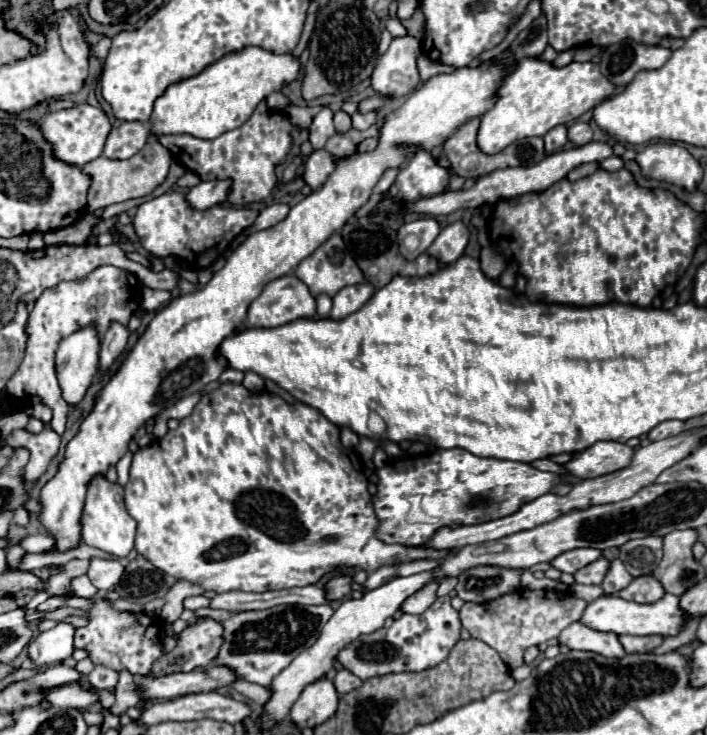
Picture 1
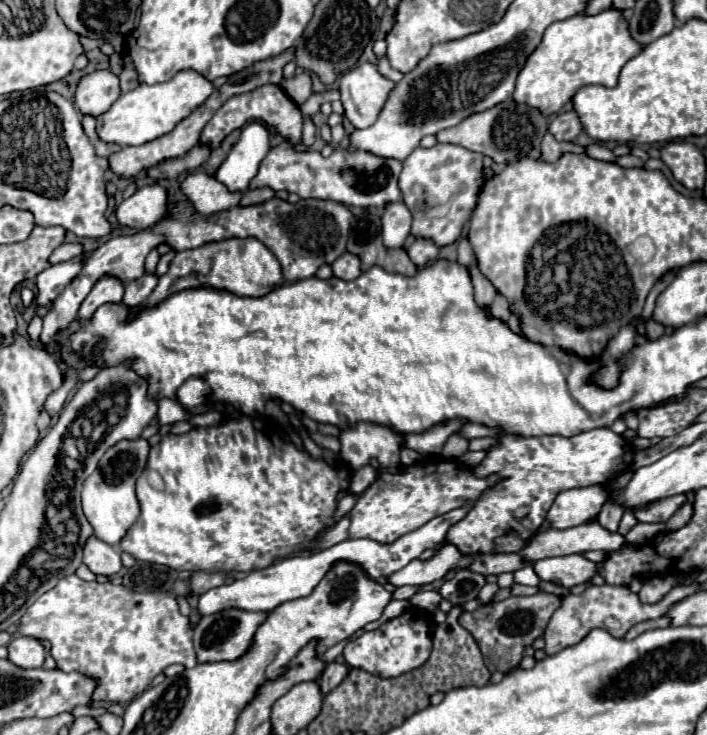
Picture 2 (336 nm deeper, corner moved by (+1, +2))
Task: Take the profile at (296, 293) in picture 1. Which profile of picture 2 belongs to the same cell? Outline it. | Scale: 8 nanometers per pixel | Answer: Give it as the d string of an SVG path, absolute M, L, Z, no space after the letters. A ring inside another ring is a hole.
M228 238L220 242L208 242L204 246L176 252L174 260L170 262L170 268L164 276L160 276L158 286L148 298L148 306L154 306L168 298L174 292L196 288L196 286L212 286L230 290L238 296L264 296L272 288L280 286L282 280L282 268L276 260L276 256L256 238Z

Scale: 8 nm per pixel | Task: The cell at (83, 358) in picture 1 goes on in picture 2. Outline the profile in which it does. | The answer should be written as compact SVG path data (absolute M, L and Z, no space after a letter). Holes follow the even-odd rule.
M102 276L80 306L78 312L80 322L88 320L94 314L94 310L106 302L122 302L122 296L124 296L122 280L116 280L114 276Z

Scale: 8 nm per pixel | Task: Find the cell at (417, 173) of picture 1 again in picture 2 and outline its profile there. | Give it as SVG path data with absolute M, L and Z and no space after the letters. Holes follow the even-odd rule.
M436 144L428 150L416 148L404 160L404 168L398 180L404 204L410 208L414 216L412 234L418 238L428 238L440 248L454 244L460 238L462 226L468 222L478 202L482 184L484 184L484 170L482 170L482 156L478 152L470 152L454 144ZM438 208L446 208L446 214L442 212L442 218L434 212Z

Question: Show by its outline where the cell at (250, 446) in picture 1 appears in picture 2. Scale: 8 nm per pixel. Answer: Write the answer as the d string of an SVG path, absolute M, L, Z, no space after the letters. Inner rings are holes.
M240 416L238 420L224 420L218 426L210 428L192 428L188 434L176 436L176 434L166 434L160 444L152 446L150 458L146 464L146 470L156 470L162 480L164 480L164 490L154 490L148 480L146 472L138 478L136 484L136 496L140 500L140 518L128 528L124 540L120 540L118 548L122 552L132 554L136 560L142 562L152 562L152 564L164 564L174 570L206 570L206 572L248 572L248 570L260 570L266 568L274 562L274 558L286 558L292 552L308 550L318 534L326 530L326 526L332 526L332 514L336 510L336 494L340 490L350 488L350 470L348 466L328 466L324 460L314 460L306 450L298 450L294 444L286 442L282 434L274 428L274 424L260 420L260 418L250 418L250 416Z

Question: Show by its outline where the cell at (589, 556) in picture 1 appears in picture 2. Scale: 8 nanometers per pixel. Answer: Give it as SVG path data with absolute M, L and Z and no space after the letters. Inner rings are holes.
M476 554L468 570L488 576L488 574L514 572L522 566L526 566L526 562L522 560L520 554Z

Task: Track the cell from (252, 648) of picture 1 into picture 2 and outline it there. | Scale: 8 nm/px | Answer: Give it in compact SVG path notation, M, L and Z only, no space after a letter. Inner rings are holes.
M238 608L222 610L218 614L210 614L200 618L194 628L194 648L198 662L222 662L222 660L236 660L240 658L252 644L258 624L266 618L264 612L246 612Z

